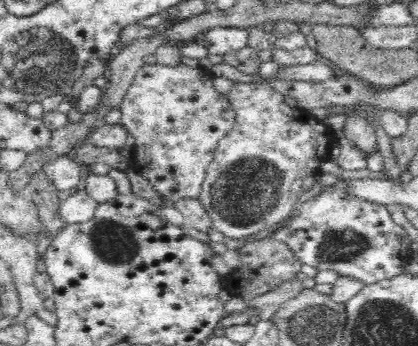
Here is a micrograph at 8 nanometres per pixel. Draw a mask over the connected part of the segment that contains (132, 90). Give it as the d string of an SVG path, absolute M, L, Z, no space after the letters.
M159 63L144 64L136 71L119 105L120 123L135 137L131 153L132 166L150 181L161 197L173 202L199 197L206 174L204 169L213 159L219 140L231 131L235 121L235 111L232 110L227 96L215 89L213 79L210 70L199 65L191 67L181 63L177 67L167 67Z

